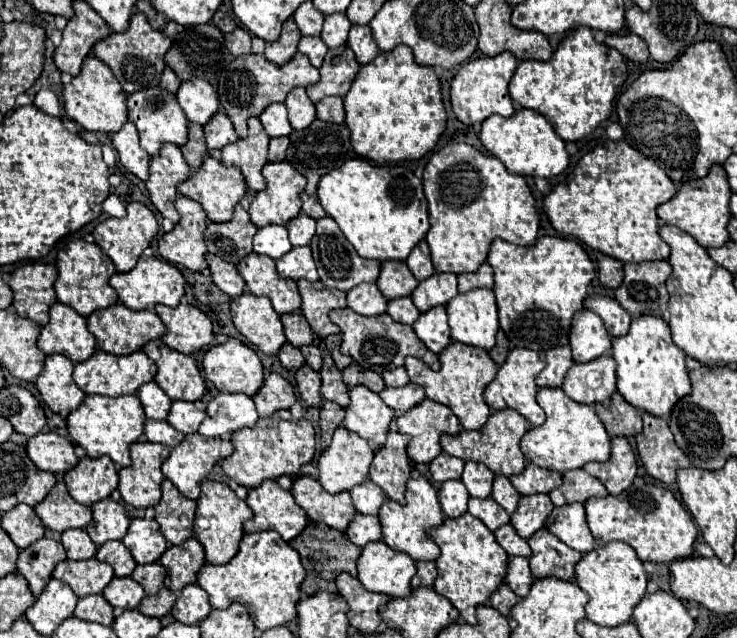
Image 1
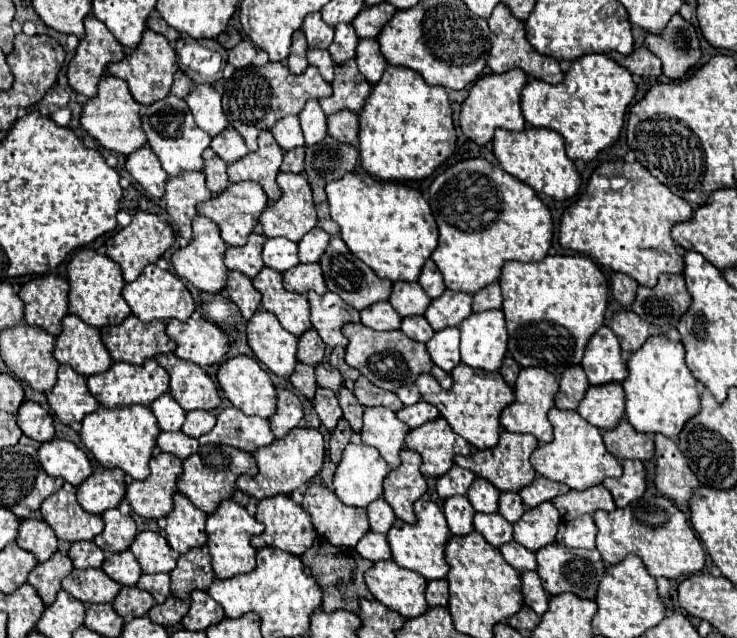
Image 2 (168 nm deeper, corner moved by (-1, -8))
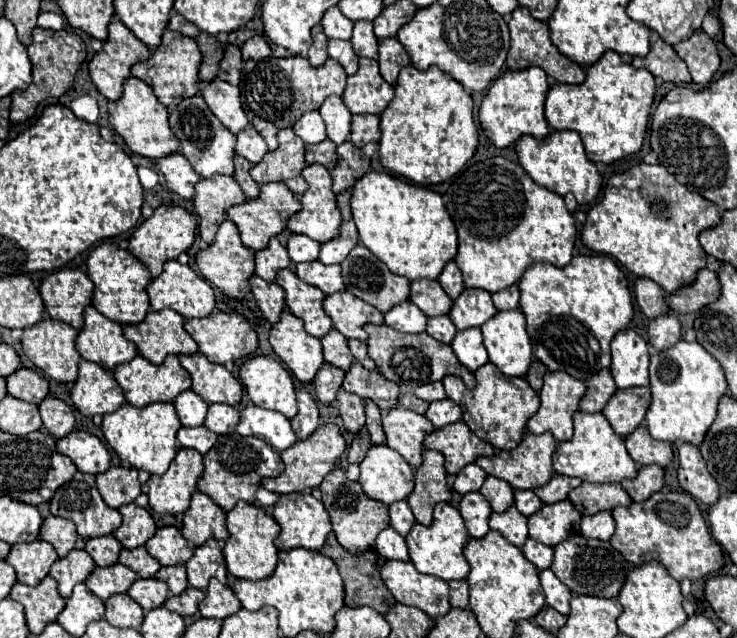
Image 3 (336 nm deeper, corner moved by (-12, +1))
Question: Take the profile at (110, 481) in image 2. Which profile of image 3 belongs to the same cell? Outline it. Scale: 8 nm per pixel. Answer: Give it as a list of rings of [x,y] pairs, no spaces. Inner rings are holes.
[[[112,466],[108,472],[98,474],[96,484],[104,502],[112,508],[120,508],[122,504],[134,502],[142,492],[138,472],[126,466]]]

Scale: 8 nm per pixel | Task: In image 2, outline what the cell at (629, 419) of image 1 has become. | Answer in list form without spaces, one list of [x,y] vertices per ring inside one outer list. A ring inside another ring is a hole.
[[[625,417],[619,421],[617,429],[613,427],[609,431],[603,431],[603,441],[607,445],[607,451],[617,459],[647,461],[653,457],[653,435],[635,431]]]

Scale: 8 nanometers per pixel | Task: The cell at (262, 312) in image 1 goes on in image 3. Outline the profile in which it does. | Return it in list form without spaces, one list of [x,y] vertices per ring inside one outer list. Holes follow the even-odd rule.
[[[282,312],[280,322],[272,326],[270,344],[278,358],[302,384],[310,384],[324,364],[320,340],[308,336],[308,332],[304,332],[304,324],[300,324],[300,318],[290,312]]]

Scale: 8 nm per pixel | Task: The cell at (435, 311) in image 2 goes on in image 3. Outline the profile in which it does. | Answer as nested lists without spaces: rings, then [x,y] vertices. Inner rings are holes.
[[[474,288],[474,290],[464,290],[460,294],[460,298],[454,300],[452,312],[448,316],[458,330],[468,330],[468,328],[482,326],[496,312],[498,310],[494,308],[490,294],[484,292],[484,290]]]

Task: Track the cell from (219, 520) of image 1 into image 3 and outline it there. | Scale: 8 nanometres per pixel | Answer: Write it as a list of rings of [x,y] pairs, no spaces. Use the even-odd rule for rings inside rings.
[[[240,502],[236,508],[228,512],[226,526],[230,530],[230,538],[226,540],[226,546],[222,552],[224,552],[228,572],[236,578],[254,580],[254,582],[268,578],[274,572],[278,562],[278,548],[274,546],[274,540],[280,534],[278,522],[272,516],[268,516],[262,508]]]

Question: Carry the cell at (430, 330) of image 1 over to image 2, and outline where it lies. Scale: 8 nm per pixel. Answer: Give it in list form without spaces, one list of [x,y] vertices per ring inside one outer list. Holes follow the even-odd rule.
[[[445,327],[441,331],[435,331],[435,335],[425,343],[427,353],[433,357],[433,363],[447,373],[461,363],[459,357],[459,329],[457,327]]]

